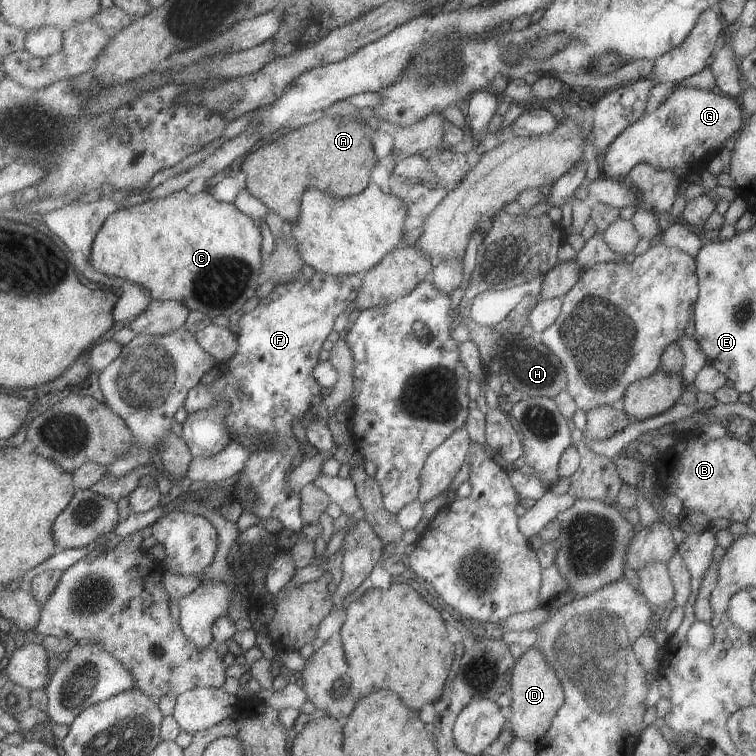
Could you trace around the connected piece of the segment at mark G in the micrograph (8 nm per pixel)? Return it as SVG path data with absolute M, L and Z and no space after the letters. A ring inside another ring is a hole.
M678 87L663 104L624 128L608 144L601 162L601 176L626 178L633 166L644 162L654 166L654 169L672 170L680 180L689 180L705 170L708 160L723 148L728 138L739 131L743 118L738 99L722 93ZM673 114L677 120L671 123L669 116Z

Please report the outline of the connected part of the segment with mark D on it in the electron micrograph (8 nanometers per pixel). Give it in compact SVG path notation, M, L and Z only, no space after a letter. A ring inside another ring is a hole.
M535 646L523 651L515 661L510 677L513 696L509 724L514 737L538 743L547 732L551 719L563 704L564 692L554 670L547 664L543 653Z

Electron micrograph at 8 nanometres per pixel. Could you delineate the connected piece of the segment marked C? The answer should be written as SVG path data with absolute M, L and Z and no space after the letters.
M181 189L162 199L149 199L111 213L96 234L90 258L99 272L140 284L152 299L176 300L191 311L201 311L211 318L219 314L230 317L240 312L264 282L261 244L261 227L235 203L221 202L207 191L195 194Z

